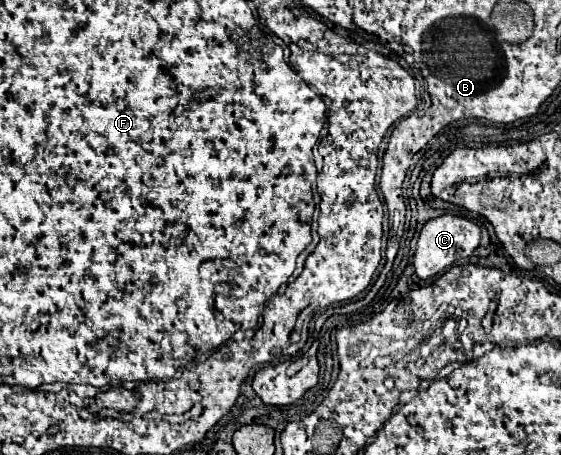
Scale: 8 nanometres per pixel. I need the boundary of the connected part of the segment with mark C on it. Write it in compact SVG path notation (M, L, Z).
M440 215L436 219L426 221L424 227L422 227L422 231L420 231L416 253L414 253L416 275L420 279L436 277L444 269L448 269L456 259L468 257L478 247L478 243L480 243L480 227L476 223L464 219L464 217L458 217L458 215Z

